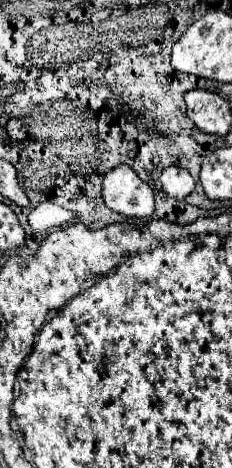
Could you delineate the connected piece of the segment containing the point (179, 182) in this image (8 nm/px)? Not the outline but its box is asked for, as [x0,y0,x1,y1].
[160,166,194,200]

